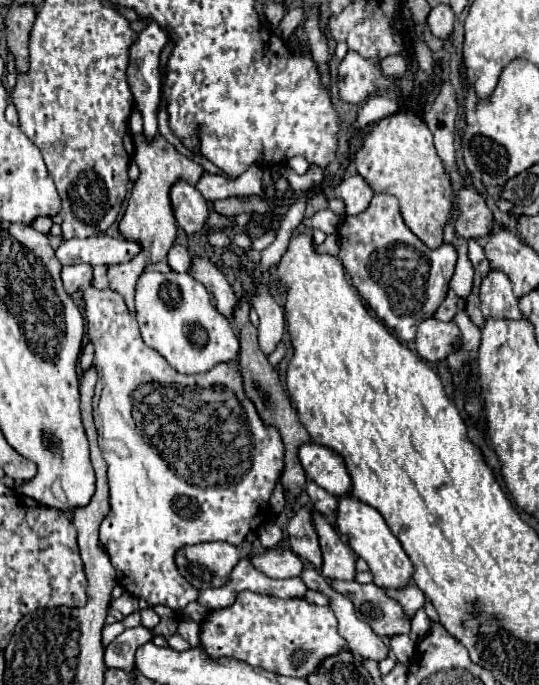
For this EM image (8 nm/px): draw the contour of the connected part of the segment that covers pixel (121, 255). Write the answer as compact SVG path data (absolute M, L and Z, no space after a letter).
M97 234L97 236L89 236L85 240L79 238L71 238L65 240L57 250L57 260L61 264L105 264L105 266L113 266L113 264L121 264L121 262L129 262L133 256L137 256L141 252L141 244L127 240L123 236L109 236L109 234Z

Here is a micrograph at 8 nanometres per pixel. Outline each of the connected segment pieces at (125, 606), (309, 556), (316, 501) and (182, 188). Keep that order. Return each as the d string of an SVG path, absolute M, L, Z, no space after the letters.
M123 592L119 598L115 598L111 602L111 608L113 610L119 610L123 616L129 616L131 612L135 612L139 606L137 606L137 598L131 596L129 592Z
M305 508L295 510L287 524L287 534L289 534L289 546L291 550L309 562L313 568L321 568L321 550L317 542L317 532L311 522L311 514Z
M315 482L307 484L307 494L309 494L315 510L319 510L323 516L331 516L337 512L339 500L335 496L331 496L329 492L325 492L323 488L319 488Z
M179 180L171 188L171 206L177 226L187 234L195 234L207 220L207 204L195 186Z

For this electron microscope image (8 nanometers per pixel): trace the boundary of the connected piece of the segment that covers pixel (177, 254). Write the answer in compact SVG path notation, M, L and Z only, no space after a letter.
M173 244L169 254L167 254L167 262L169 266L175 270L175 272L187 272L189 266L191 266L191 256L187 252L185 246L181 244Z

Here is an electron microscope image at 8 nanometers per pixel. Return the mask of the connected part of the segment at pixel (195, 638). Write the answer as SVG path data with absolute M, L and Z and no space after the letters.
M181 620L177 632L181 634L183 640L189 642L191 648L199 646L199 624L197 622L193 622L193 620Z

